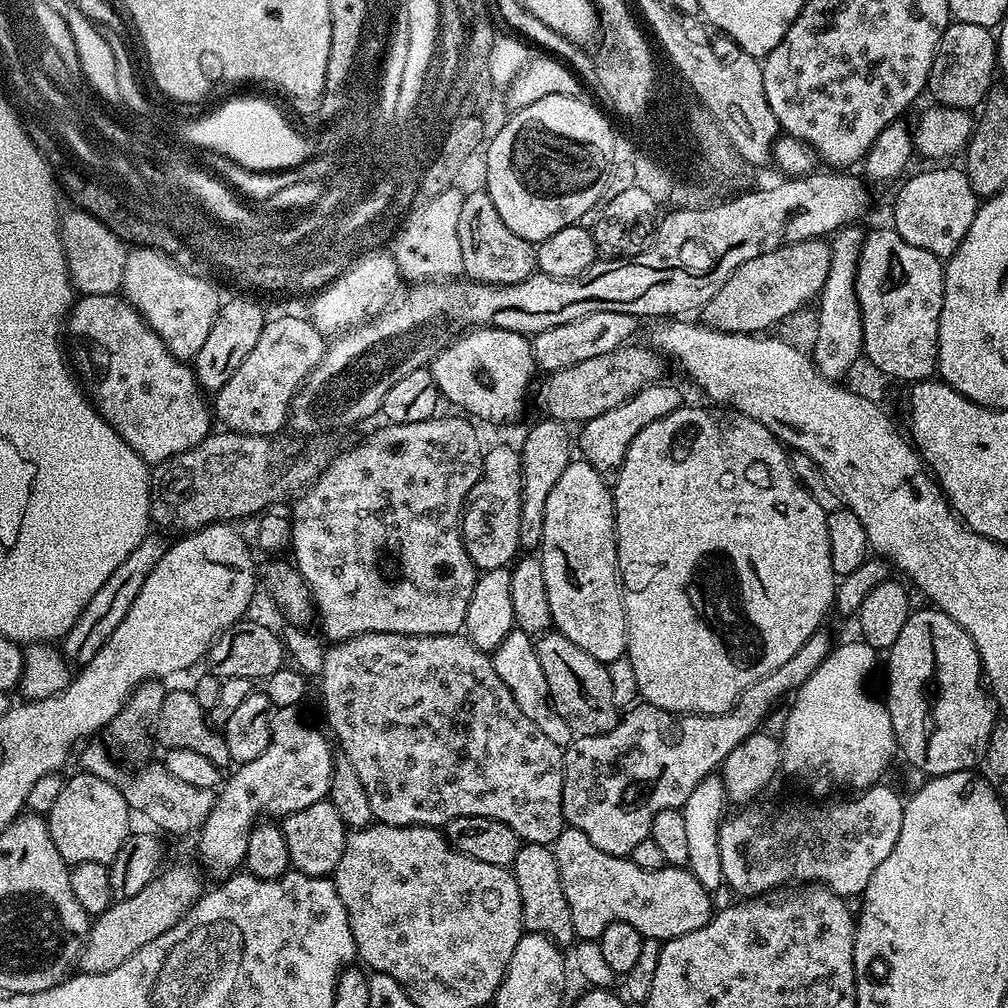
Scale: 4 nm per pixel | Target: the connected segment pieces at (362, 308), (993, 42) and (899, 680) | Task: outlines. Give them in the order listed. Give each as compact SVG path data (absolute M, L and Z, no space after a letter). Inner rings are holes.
M384 250L365 251L353 259L327 287L311 297L312 325L325 334L339 334L357 328L371 317L380 315L393 303L392 292L399 293L400 284L402 275L392 255Z
M952 22L938 42L938 50L930 66L927 91L930 96L932 92L932 100L937 105L976 110L994 87L992 75L995 72L998 72L998 40L993 29L970 26L970 22Z
M935 606L909 611L906 626L894 638L888 656L888 700L886 707L894 726L896 747L911 767L931 778L942 774L973 771L983 761L990 742L990 730L998 722L998 709L992 693L982 683L980 655L966 630Z

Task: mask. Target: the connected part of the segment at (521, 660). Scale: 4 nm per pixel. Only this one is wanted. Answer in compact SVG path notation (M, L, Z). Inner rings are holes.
M514 627L502 638L502 642L497 644L490 655L494 670L498 670L498 678L502 678L502 682L506 682L506 690L514 694L518 710L522 710L522 714L526 714L526 718L530 718L530 722L534 722L534 726L538 726L538 730L542 730L542 734L550 738L550 742L554 742L562 750L567 748L574 737L570 726L566 726L566 722L562 722L562 718L552 708L546 686L546 674L542 674L542 665L538 662L536 640L521 628Z

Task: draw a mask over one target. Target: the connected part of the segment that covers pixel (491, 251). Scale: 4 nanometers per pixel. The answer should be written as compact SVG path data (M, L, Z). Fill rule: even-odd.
M469 191L460 208L457 232L462 252L463 275L467 279L475 280L477 284L517 284L537 271L536 248L526 238L518 238L518 234L514 234L514 230L510 230L510 226L502 222L502 217L498 210L494 210L494 202L490 202L487 191Z

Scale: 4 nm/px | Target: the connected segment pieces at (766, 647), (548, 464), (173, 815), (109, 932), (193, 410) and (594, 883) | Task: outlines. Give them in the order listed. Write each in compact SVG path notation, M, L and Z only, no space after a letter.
M681 406L673 410L666 418L658 418L658 422L650 422L650 426L646 426L642 430L638 430L638 434L634 438L634 442L630 442L630 446L624 455L622 466L615 473L614 479L614 503L616 505L616 567L620 577L620 587L624 593L624 613L626 614L626 626L628 627L628 647L626 649L626 659L630 662L630 666L634 666L634 678L636 679L637 693L647 703L658 706L667 712L679 712L681 714L691 714L693 716L717 716L723 712L728 712L731 708L736 707L744 691L754 682L758 682L758 678L762 678L766 674L770 674L770 670L778 670L778 666L782 666L782 662L788 661L789 658L798 650L798 646L802 646L802 642L806 642L806 638L810 638L815 632L821 631L824 615L827 614L828 608L833 607L836 598L836 585L838 577L832 568L830 562L830 534L828 533L828 513L822 510L822 506L818 506L818 502L814 502L814 498L804 489L803 484L796 479L794 470L788 461L789 453L786 451L785 445L777 440L776 435L772 433L766 426L762 426L762 422L758 422L754 418L744 416L741 412L733 412L725 410L720 406L708 406L712 408L687 408Z
M540 418L540 421L524 436L524 445L519 445L520 469L522 470L522 518L520 519L520 547L524 550L539 549L542 526L546 522L546 498L554 490L554 482L562 478L562 470L574 459L574 436L568 433L569 425L563 420Z
M89 743L87 745L89 748L81 754L79 767L89 772L91 776L102 778L118 788L135 815L137 812L138 815L145 816L153 824L151 825L153 829L161 828L161 830L156 829L161 833L173 832L176 836L184 836L187 832L199 833L200 828L210 818L210 812L216 802L216 792L213 789L190 786L186 782L181 782L180 779L174 778L174 774L170 774L170 770L166 770L160 762L149 762L128 774L132 776L124 776L125 769L108 755L108 750L103 743L92 743Z
M196 864L165 867L150 883L142 886L134 898L116 900L101 916L95 917L88 929L88 939L84 941L84 951L80 953L79 967L86 972L114 970L114 966L122 966L126 958L138 954L146 942L154 942L158 934L166 934L166 930L173 928L206 891L205 873L201 865Z
M81 295L73 303L70 313L70 348L78 368L80 363L84 371L83 379L94 407L150 466L161 464L174 454L182 454L198 446L198 442L202 442L213 431L214 412L209 401L208 404L204 401L206 393L196 380L193 365L178 359L164 345L160 335L140 317L139 310L129 304L123 295Z
M565 827L558 834L556 843L551 845L554 858L558 858L558 874L562 874L562 890L566 894L566 902L570 906L570 922L574 922L574 930L577 937L581 941L599 941L602 930L606 930L606 926L610 922L630 922L630 926L634 926L634 930L641 932L645 938L649 940L673 940L682 934L690 934L690 930L698 930L702 926L706 926L706 922L711 920L714 915L714 907L712 908L712 900L708 897L708 892L704 889L704 884L692 872L687 872L689 869L684 866L665 866L658 870L642 870L638 866L634 866L634 862L627 856L614 856L606 854L606 850L598 850L598 846L594 846L590 842L590 838L586 838L586 834L582 834L582 830L577 828Z

